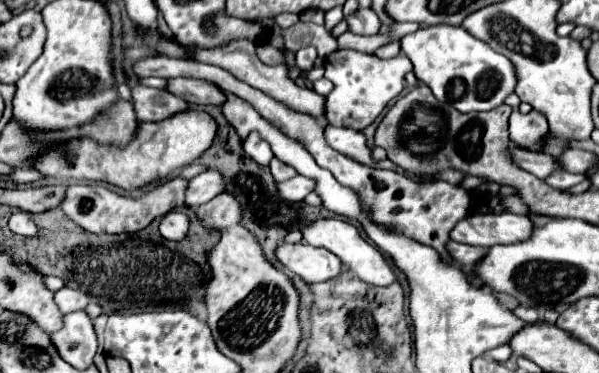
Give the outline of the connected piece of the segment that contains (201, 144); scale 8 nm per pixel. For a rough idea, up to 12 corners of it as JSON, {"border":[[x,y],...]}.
{"border":[[216,121],[140,123],[124,149],[76,139],[34,167],[136,191],[196,161]]}

